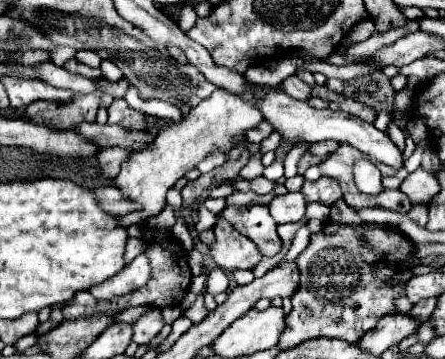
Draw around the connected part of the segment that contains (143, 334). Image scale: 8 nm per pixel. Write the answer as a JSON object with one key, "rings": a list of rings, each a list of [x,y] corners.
{"rings":[[[150,309],[134,323],[134,341],[150,343],[160,333],[162,327],[164,327],[164,319],[160,315],[160,309]]]}

